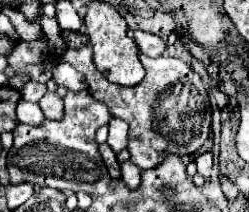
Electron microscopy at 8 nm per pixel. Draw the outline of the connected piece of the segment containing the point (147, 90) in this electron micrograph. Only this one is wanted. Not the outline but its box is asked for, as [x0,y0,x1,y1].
[57,44,211,170]

